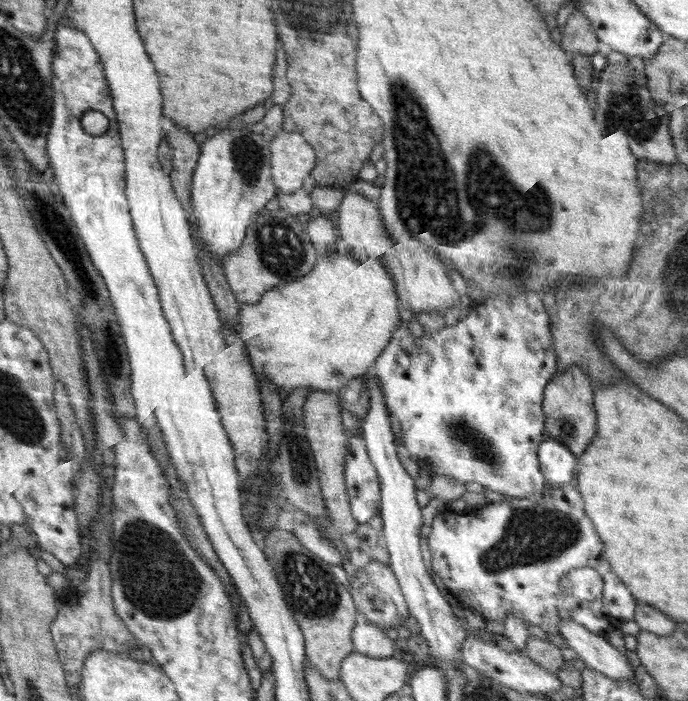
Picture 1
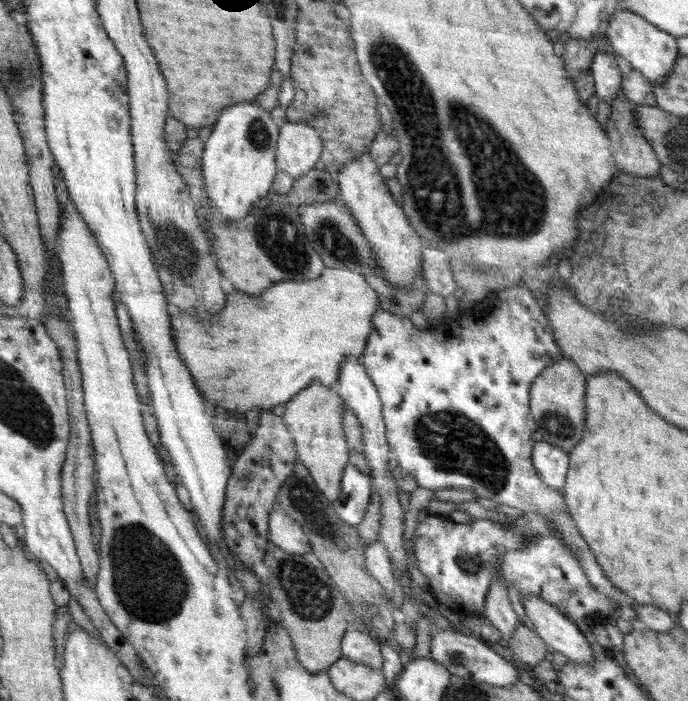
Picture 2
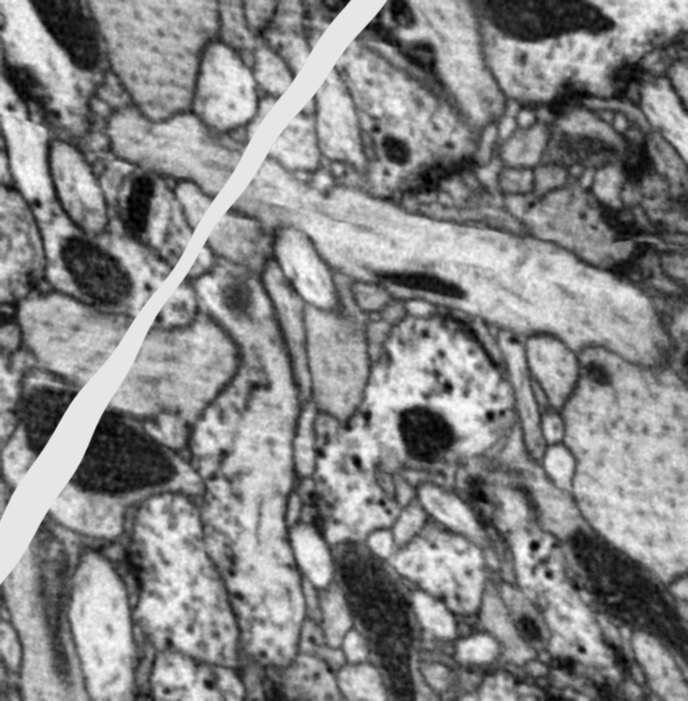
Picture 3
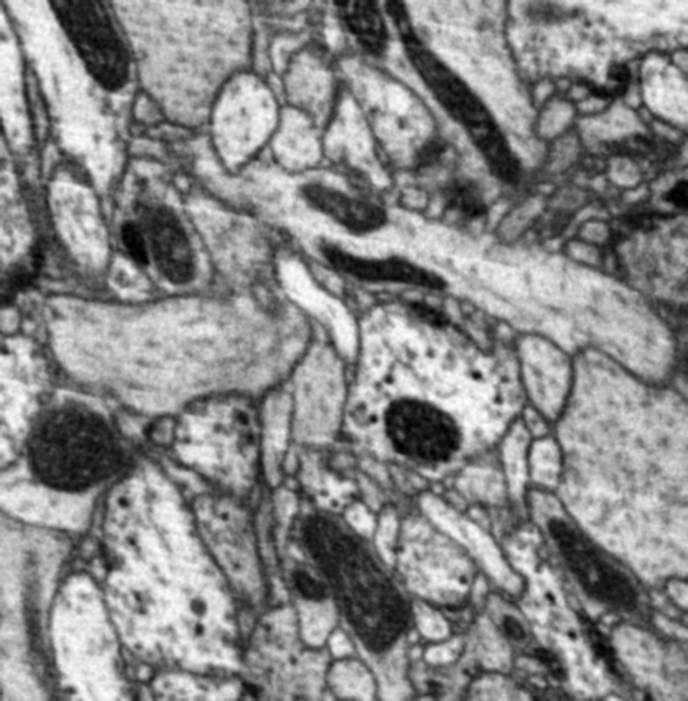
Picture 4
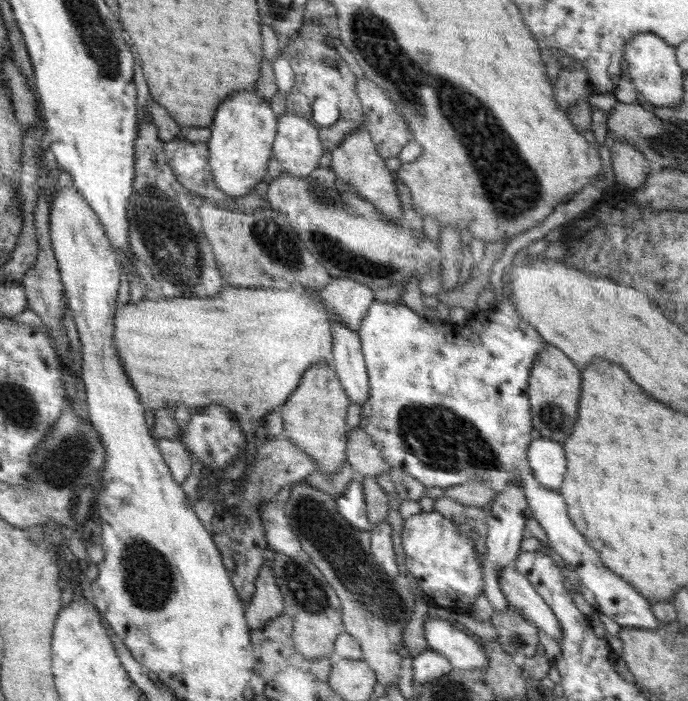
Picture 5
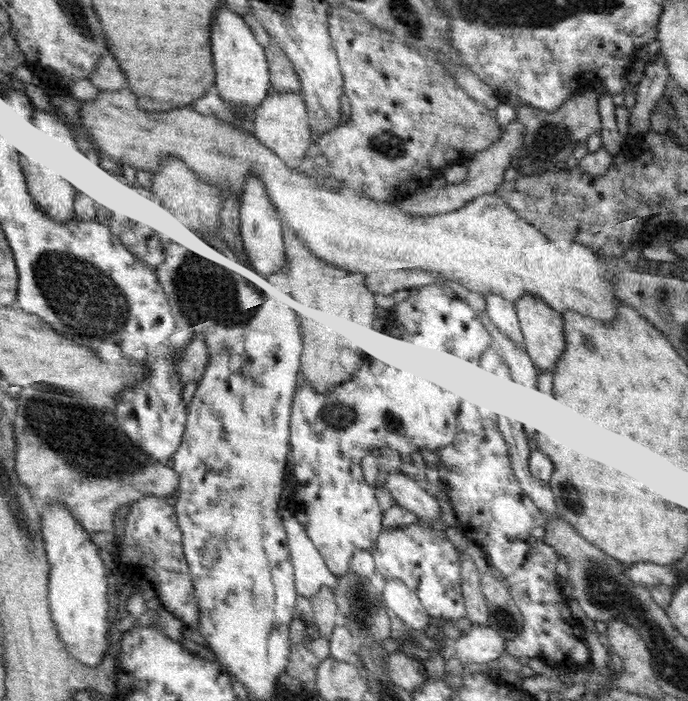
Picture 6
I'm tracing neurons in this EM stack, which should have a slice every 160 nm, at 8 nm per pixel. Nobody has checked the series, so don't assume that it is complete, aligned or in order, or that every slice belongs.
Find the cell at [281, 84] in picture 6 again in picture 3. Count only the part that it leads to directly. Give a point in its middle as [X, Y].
[277, 79]

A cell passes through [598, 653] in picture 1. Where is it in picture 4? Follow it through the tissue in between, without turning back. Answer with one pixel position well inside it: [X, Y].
[480, 544]

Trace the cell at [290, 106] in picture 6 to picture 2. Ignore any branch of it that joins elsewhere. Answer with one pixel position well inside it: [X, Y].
[299, 148]

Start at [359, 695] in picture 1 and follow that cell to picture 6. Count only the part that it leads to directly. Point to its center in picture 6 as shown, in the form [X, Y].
[337, 681]

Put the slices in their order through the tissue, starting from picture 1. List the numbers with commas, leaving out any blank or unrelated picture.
1, 2, 5, 4, 3, 6

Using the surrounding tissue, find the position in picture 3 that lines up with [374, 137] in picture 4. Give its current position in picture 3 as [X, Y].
[374, 142]

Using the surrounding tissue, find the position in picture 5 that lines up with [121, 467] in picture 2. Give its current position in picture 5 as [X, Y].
[121, 467]

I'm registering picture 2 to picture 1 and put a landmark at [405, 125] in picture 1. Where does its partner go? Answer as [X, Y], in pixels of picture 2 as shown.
[413, 120]

